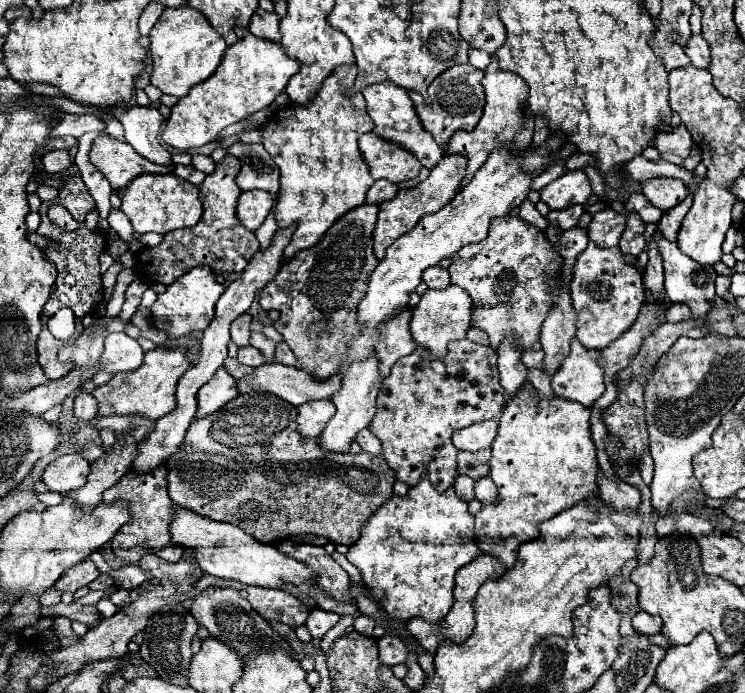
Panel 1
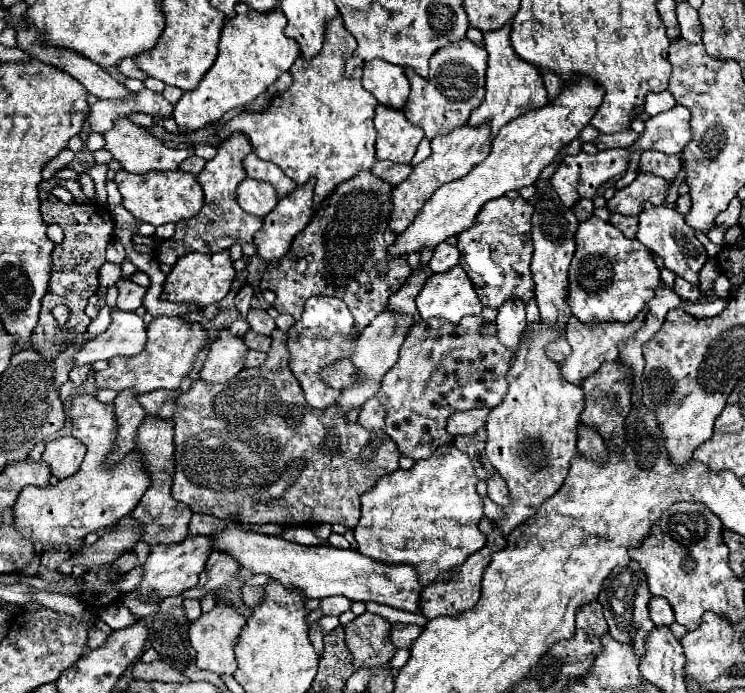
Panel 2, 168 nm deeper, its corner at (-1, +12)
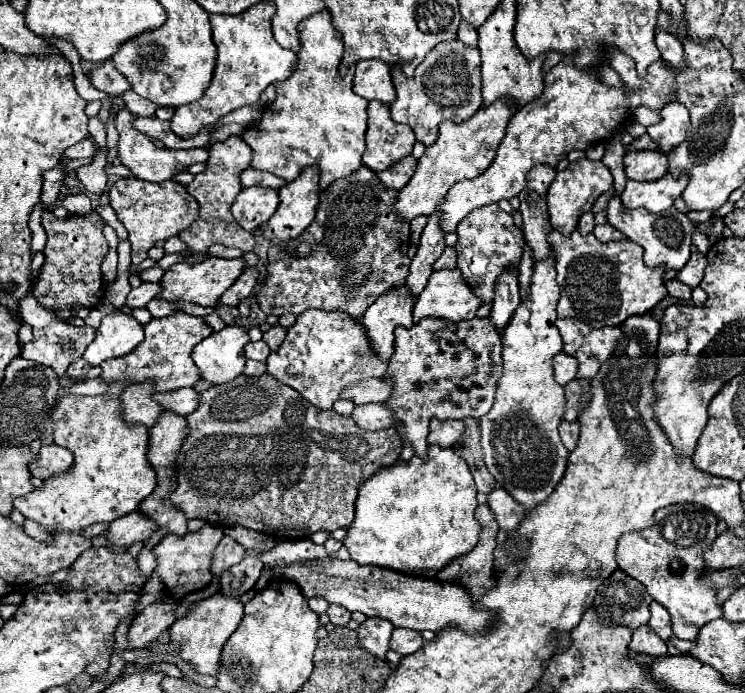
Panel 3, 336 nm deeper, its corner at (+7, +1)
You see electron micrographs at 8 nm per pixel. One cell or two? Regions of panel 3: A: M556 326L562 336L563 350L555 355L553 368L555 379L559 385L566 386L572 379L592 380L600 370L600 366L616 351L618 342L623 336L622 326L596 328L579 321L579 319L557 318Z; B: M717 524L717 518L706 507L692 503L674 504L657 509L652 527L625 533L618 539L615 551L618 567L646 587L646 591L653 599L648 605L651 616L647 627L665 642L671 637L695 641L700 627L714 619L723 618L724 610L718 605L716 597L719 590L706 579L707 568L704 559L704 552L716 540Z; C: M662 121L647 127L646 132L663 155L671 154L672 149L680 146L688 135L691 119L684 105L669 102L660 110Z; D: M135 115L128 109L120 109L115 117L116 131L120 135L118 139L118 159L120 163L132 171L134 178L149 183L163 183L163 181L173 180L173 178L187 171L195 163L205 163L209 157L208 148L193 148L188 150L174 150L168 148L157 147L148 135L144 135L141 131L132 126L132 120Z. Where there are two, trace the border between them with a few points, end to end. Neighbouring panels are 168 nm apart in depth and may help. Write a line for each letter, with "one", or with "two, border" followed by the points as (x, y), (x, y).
A: two, border (562, 350), (571, 354), (577, 361), (575, 377)
B: two, border (653, 601), (657, 601), (667, 611), (672, 636)
C: one
D: one

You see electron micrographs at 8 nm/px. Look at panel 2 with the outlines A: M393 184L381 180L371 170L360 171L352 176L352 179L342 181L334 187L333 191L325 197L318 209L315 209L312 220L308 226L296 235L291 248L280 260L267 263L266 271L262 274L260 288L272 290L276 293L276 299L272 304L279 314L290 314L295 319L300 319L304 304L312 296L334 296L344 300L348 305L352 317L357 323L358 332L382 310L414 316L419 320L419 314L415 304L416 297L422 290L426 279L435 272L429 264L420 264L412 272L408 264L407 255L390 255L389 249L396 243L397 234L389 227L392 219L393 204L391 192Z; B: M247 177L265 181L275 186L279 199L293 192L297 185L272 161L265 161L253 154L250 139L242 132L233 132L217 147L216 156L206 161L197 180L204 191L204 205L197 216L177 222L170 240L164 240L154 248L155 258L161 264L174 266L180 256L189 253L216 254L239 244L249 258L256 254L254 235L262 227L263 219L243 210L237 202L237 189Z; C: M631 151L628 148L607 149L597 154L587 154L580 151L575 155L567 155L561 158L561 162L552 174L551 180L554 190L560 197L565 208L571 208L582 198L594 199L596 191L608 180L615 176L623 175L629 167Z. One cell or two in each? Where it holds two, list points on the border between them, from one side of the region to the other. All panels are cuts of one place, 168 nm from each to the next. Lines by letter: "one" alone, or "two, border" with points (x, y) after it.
A: two, border (412, 272), (387, 300), (386, 308)
B: two, border (252, 153), (242, 161), (242, 166), (247, 176)
C: one

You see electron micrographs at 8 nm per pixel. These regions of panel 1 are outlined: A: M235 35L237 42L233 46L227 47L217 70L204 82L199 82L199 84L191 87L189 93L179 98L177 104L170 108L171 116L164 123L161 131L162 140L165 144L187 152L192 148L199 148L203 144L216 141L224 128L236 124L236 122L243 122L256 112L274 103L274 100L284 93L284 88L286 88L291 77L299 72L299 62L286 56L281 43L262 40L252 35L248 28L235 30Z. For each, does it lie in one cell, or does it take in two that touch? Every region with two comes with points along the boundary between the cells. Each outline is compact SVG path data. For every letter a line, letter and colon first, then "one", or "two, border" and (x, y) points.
A: one

